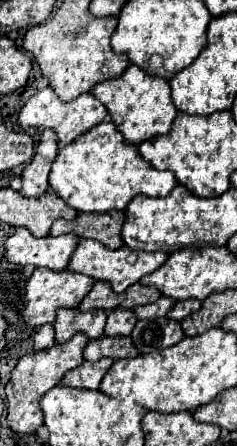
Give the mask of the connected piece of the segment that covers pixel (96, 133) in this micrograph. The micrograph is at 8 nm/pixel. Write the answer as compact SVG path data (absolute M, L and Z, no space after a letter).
M104 121L58 151L50 171L50 187L80 213L108 213L126 209L136 195L168 195L176 187L176 177L168 171L152 169L152 165L140 157L136 145L124 141L112 121Z

